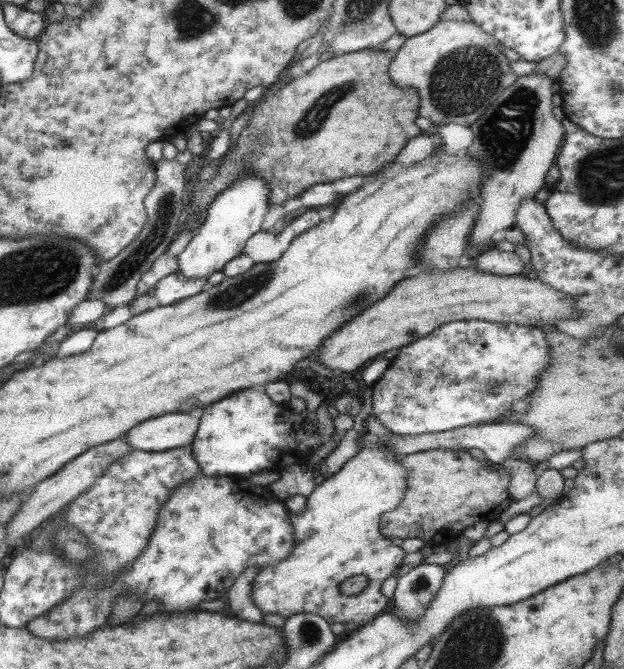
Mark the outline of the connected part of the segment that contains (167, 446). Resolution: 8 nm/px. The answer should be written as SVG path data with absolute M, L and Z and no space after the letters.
M163 414L133 426L125 433L125 442L143 452L171 451L190 445L197 426L198 419L189 414Z

